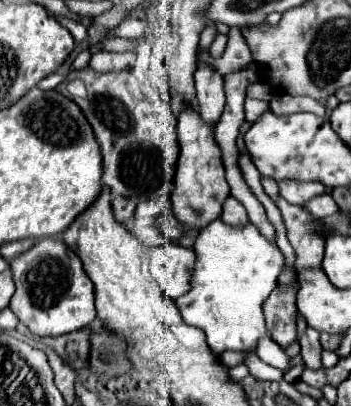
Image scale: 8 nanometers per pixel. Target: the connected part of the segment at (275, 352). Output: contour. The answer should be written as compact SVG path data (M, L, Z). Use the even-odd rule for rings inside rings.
M265 335L265 339L259 339L255 351L257 351L257 355L265 363L269 363L273 367L279 367L281 371L289 369L289 357L287 357L287 353L277 343L273 343L273 339L269 339L269 335Z

